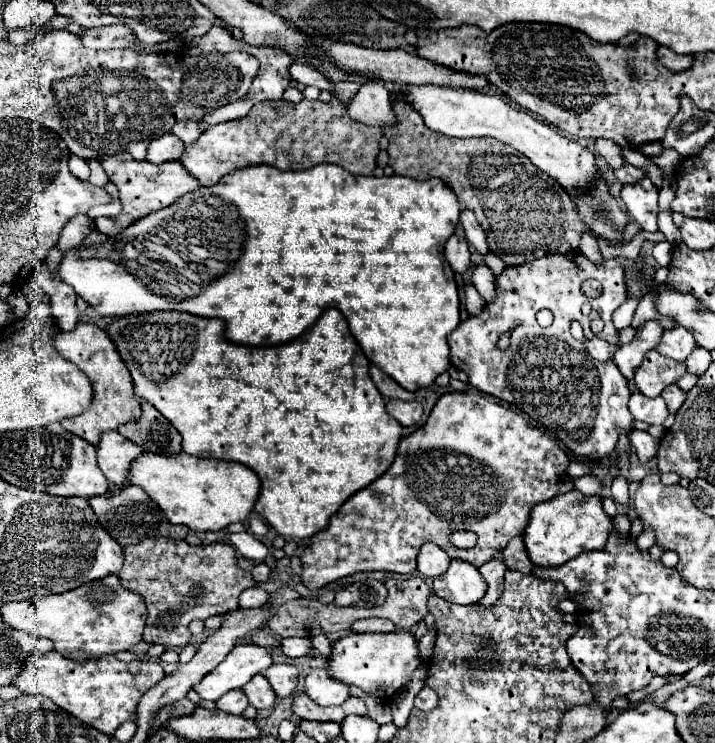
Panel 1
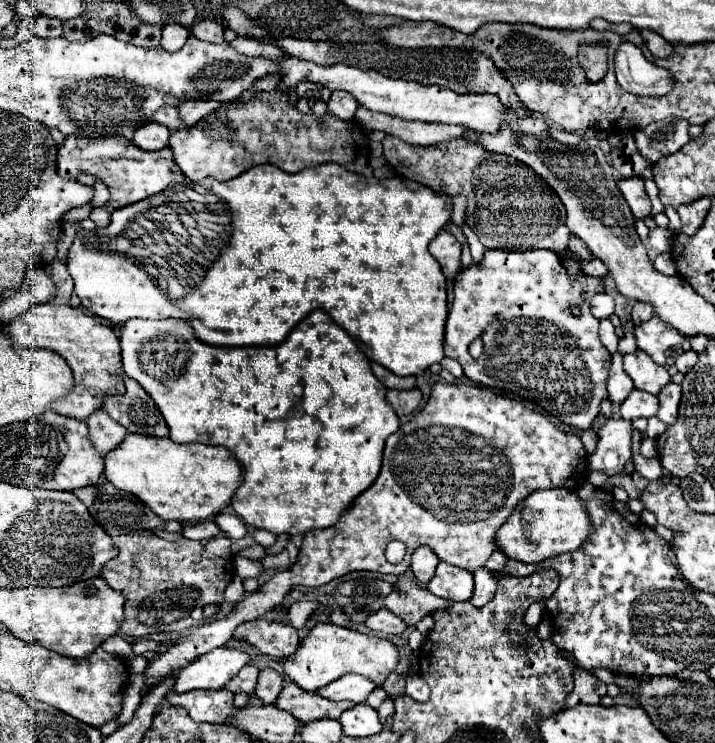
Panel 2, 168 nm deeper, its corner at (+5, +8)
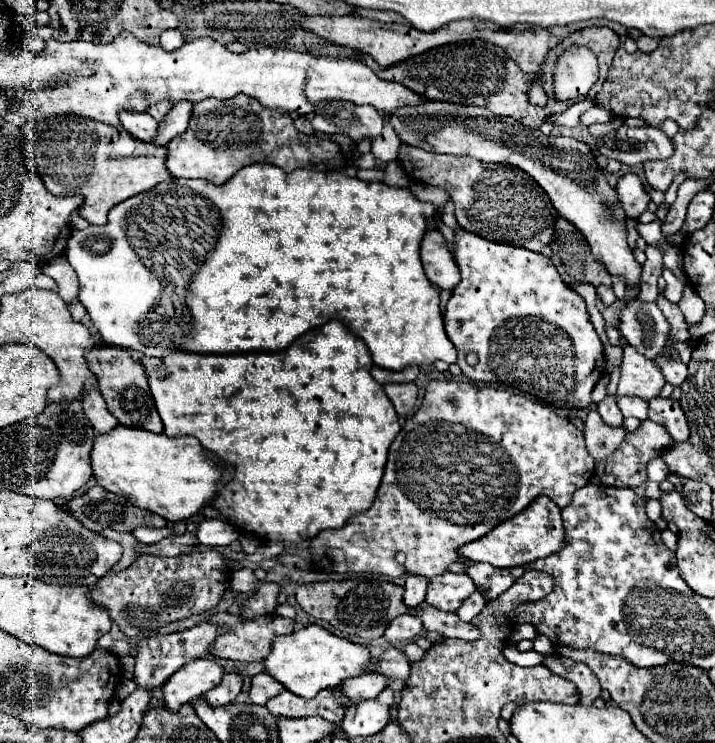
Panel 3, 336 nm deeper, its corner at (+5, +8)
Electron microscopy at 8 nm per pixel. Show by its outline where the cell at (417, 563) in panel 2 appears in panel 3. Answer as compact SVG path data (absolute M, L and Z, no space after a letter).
M409 575L405 581L405 595L403 603L407 609L413 609L425 601L425 589L427 589L427 577Z

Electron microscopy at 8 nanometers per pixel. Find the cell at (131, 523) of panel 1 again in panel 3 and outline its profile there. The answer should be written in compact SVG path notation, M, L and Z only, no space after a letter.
M93 487L87 493L73 497L65 503L65 509L75 515L91 531L131 531L135 525L151 525L165 527L167 521L155 513L147 513L143 509L135 509L125 497L115 493L107 493L101 487Z

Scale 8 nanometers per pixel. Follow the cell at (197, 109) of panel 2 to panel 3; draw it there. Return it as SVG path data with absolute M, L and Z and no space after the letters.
M179 101L167 113L167 117L159 123L159 131L155 137L155 145L167 145L173 137L185 133L187 121L191 117L191 101Z

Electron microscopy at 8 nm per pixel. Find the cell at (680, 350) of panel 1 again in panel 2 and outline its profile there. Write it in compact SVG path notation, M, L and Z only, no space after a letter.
M651 317L651 321L635 327L635 337L639 349L647 351L659 365L665 365L665 351L681 347L685 337L659 317Z

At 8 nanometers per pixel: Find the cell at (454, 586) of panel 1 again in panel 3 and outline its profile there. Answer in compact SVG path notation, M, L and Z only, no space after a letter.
M441 573L429 579L425 601L441 611L453 613L473 591L475 585L465 573Z

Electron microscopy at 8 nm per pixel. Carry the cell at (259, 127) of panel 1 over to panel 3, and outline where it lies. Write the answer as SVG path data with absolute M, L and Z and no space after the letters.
M247 95L227 101L205 99L195 103L187 131L167 145L165 159L165 167L173 177L207 179L215 185L223 185L239 169L251 163L271 163L283 171L307 167L323 173L345 171L349 167L337 143L329 139L311 139L297 133L289 113L281 109L267 109Z

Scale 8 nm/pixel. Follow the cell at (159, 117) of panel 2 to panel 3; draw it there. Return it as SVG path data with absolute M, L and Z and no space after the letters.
M159 101L159 103L155 103L155 105L149 105L147 107L147 113L155 119L155 121L163 121L163 117L167 115L167 111L173 107L173 103L171 101Z

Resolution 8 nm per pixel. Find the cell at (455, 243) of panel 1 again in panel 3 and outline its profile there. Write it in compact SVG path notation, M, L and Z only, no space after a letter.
M429 229L425 235L423 235L423 241L421 241L421 261L423 261L423 269L425 269L425 275L427 279L439 289L447 289L447 291L453 291L459 283L459 269L453 261L453 255L451 251L447 249L447 243L445 243L445 237L435 231L435 229Z

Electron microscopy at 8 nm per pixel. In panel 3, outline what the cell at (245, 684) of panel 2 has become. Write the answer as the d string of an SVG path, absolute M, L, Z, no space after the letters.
M227 673L221 683L207 691L205 695L201 695L201 699L213 707L221 707L221 705L229 705L235 701L235 697L241 693L241 685L243 685L243 677L237 673Z

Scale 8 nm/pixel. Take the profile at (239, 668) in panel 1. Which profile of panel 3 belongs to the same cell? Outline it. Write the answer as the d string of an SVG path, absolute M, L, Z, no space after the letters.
M193 659L187 665L183 665L175 675L171 675L161 691L163 691L163 703L169 713L179 711L179 707L187 701L193 701L219 685L223 677L223 669L213 659Z

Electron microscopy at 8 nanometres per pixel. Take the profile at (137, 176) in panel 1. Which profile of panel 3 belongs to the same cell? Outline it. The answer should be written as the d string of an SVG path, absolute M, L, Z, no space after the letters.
M57 115L49 119L29 119L21 131L25 135L25 163L31 167L31 173L41 177L45 189L51 195L63 197L69 195L69 191L73 191L73 195L81 195L85 203L79 207L79 215L91 225L105 225L109 209L133 197L135 193L147 191L163 181L173 181L173 177L167 173L167 167L163 165L167 155L165 147L139 141L131 137L121 125L105 125L79 115Z

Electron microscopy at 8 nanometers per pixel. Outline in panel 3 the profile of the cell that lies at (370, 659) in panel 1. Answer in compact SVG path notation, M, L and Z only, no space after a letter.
M307 625L289 635L275 637L269 655L263 659L263 667L265 673L277 679L287 691L311 699L323 689L339 687L345 679L365 673L363 665L367 665L367 661L371 661L367 647L335 637L319 625Z

